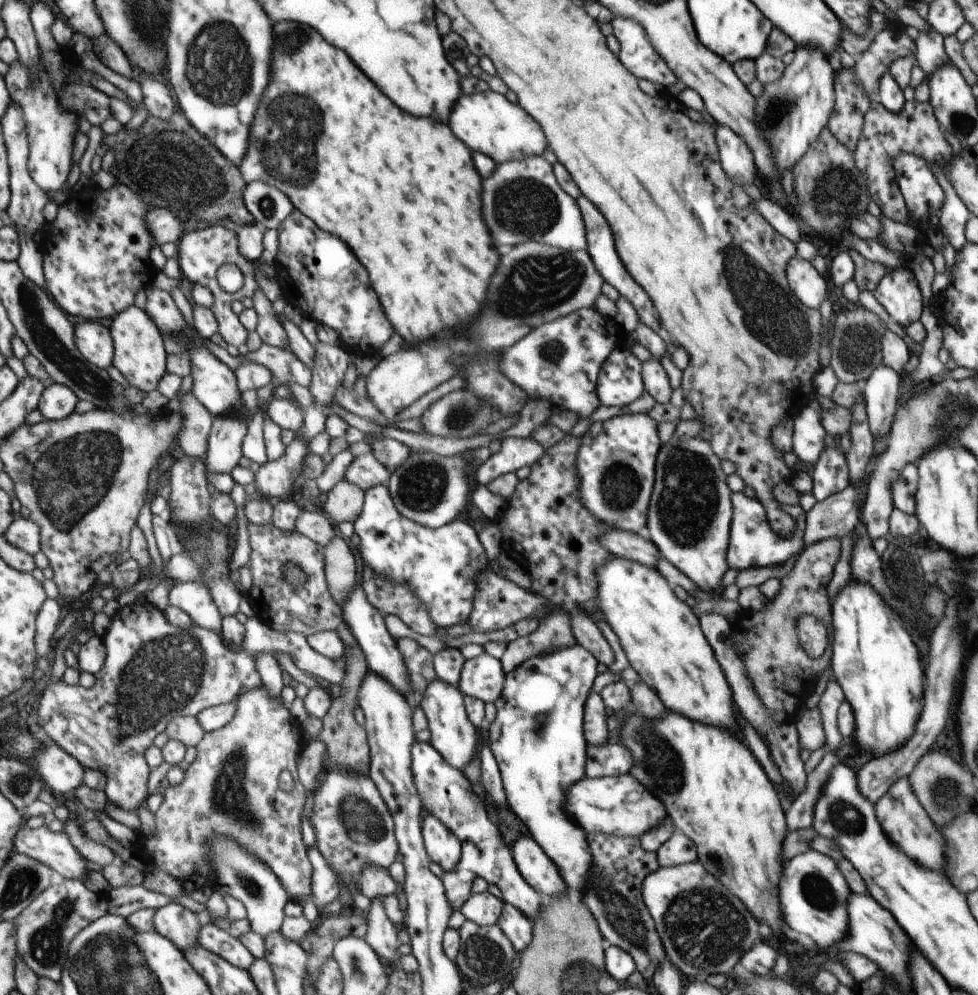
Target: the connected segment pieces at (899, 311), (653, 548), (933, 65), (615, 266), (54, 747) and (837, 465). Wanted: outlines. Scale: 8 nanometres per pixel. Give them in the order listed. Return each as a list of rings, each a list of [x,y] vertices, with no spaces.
[[[906,265],[884,276],[873,294],[893,320],[904,328],[918,321],[924,312],[922,292]]]
[[[612,529],[602,534],[601,544],[614,556],[626,557],[626,560],[638,561],[638,564],[658,570],[656,564],[662,558],[660,550],[652,540],[645,540],[636,532]]]
[[[931,29],[929,33],[921,33],[917,40],[916,63],[926,74],[936,72],[942,64],[952,64],[952,60],[944,51],[943,36]]]
[[[584,196],[577,198],[577,204],[581,210],[582,216],[584,216],[584,222],[586,222],[586,234],[588,234],[587,251],[593,258],[599,272],[602,273],[602,276],[606,279],[608,284],[612,284],[612,286],[618,290],[620,296],[624,296],[624,298],[634,306],[634,310],[636,310],[636,314],[638,314],[639,322],[642,322],[642,324],[648,326],[648,328],[652,328],[654,332],[658,332],[658,330],[660,330],[660,322],[658,322],[658,318],[654,316],[656,310],[654,310],[654,306],[652,306],[648,294],[642,290],[642,286],[638,286],[638,284],[632,280],[632,276],[626,272],[622,260],[618,258],[616,248],[614,248],[614,236],[612,236],[612,232],[610,232],[608,222],[606,222],[604,216],[596,210],[596,206],[594,206],[590,200],[586,200]]]
[[[44,742],[41,753],[31,757],[31,760],[47,787],[58,797],[70,797],[85,784],[85,765],[62,745]]]
[[[840,447],[825,448],[810,475],[814,498],[826,500],[850,486],[848,457]]]

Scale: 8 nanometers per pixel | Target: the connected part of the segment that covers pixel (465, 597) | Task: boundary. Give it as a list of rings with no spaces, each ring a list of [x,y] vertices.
[[[378,484],[365,490],[362,512],[355,521],[355,532],[361,541],[356,551],[362,557],[363,564],[394,584],[406,584],[408,588],[414,588],[414,592],[418,592],[418,600],[426,604],[439,627],[451,628],[469,620],[473,612],[474,596],[477,594],[478,576],[482,576],[489,568],[489,553],[481,543],[480,534],[474,528],[473,522],[464,518],[453,520],[444,527],[426,528],[425,525],[416,524],[401,516],[392,503],[389,488]]]

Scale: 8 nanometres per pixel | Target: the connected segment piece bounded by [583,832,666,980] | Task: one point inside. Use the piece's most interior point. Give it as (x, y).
(621, 864)

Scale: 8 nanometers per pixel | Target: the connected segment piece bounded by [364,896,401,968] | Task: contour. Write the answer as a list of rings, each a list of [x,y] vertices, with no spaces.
[[[376,896],[370,900],[370,905],[366,910],[368,934],[364,939],[380,958],[388,960],[389,968],[391,968],[399,960],[398,947],[401,942],[398,940],[394,924],[384,910],[382,900],[384,900],[384,896]]]

